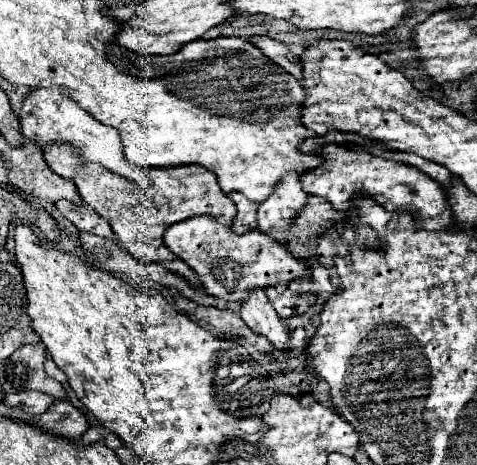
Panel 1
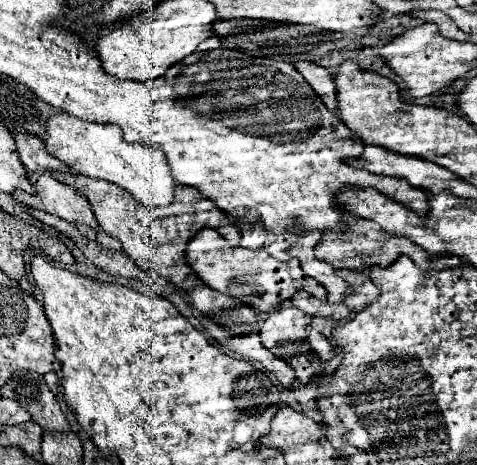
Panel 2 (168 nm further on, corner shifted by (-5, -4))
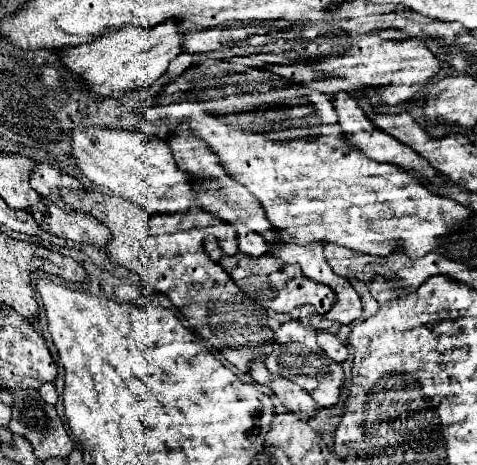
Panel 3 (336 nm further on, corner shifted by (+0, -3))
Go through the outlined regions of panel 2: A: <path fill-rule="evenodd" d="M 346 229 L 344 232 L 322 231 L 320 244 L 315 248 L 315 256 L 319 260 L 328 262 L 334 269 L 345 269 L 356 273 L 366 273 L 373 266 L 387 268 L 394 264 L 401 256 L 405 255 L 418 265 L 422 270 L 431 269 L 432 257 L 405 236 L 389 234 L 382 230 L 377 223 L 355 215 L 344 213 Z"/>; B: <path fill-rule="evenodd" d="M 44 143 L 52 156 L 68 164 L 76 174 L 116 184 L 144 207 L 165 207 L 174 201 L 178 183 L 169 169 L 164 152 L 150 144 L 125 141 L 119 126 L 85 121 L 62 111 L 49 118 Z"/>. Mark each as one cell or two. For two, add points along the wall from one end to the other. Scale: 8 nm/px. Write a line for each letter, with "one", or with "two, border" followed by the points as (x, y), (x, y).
A: one
B: one

